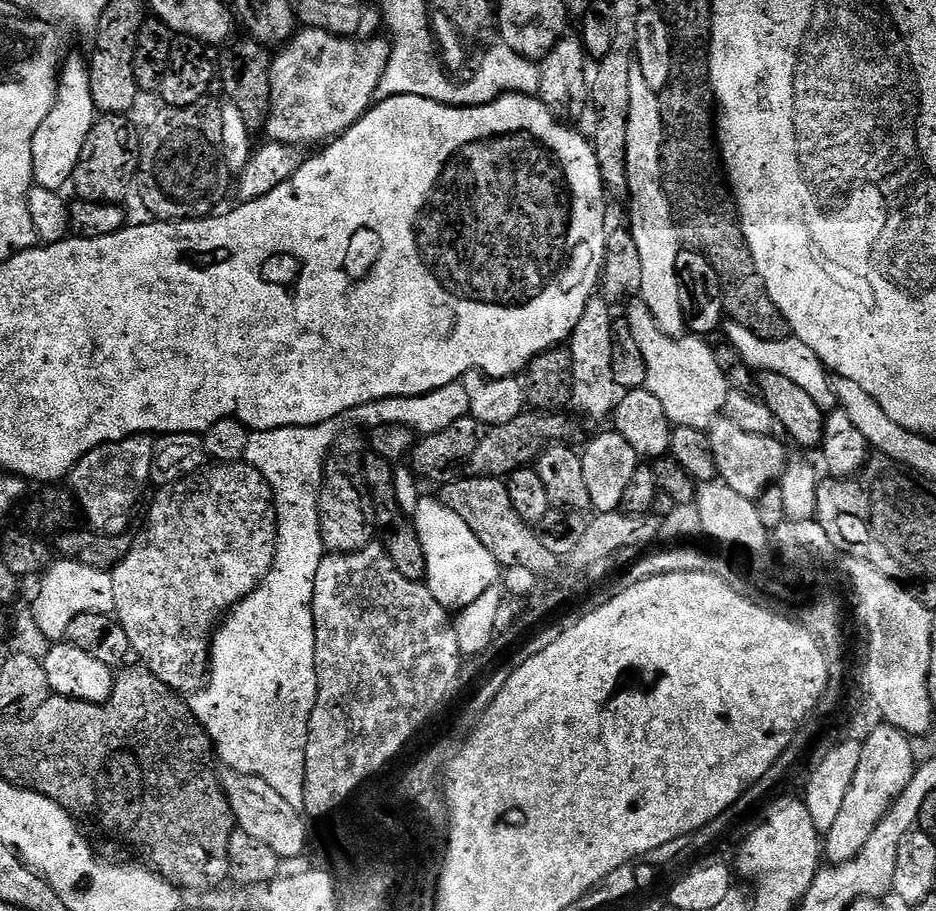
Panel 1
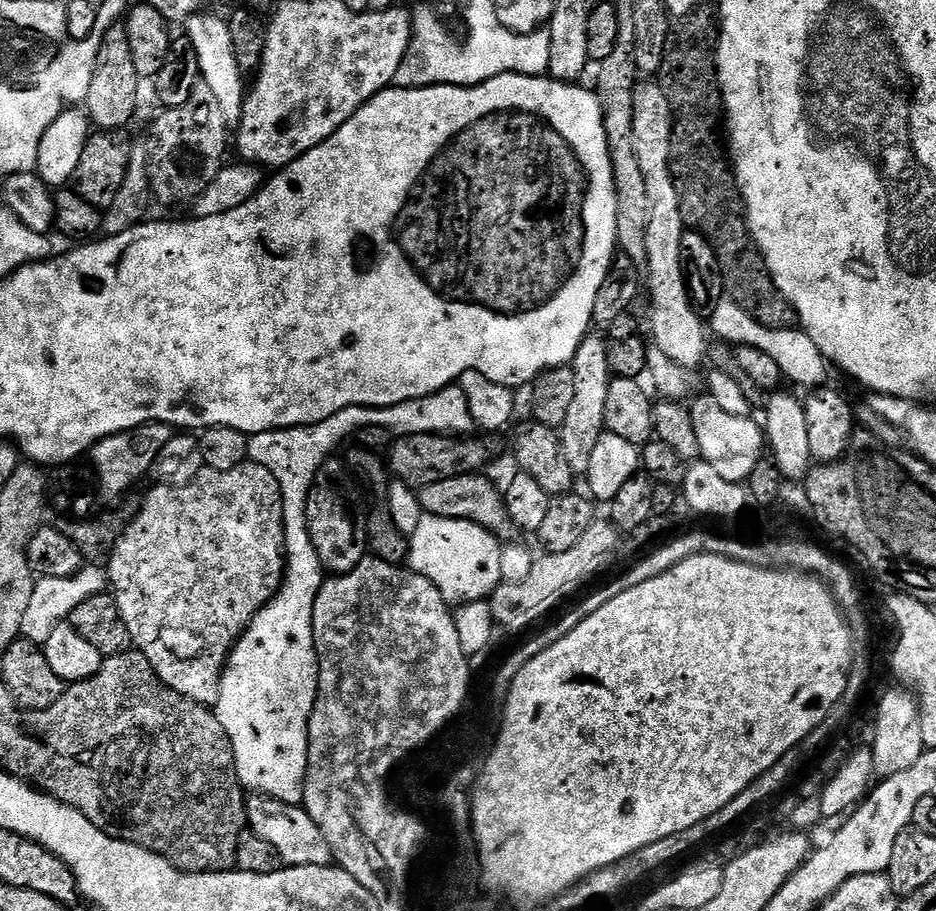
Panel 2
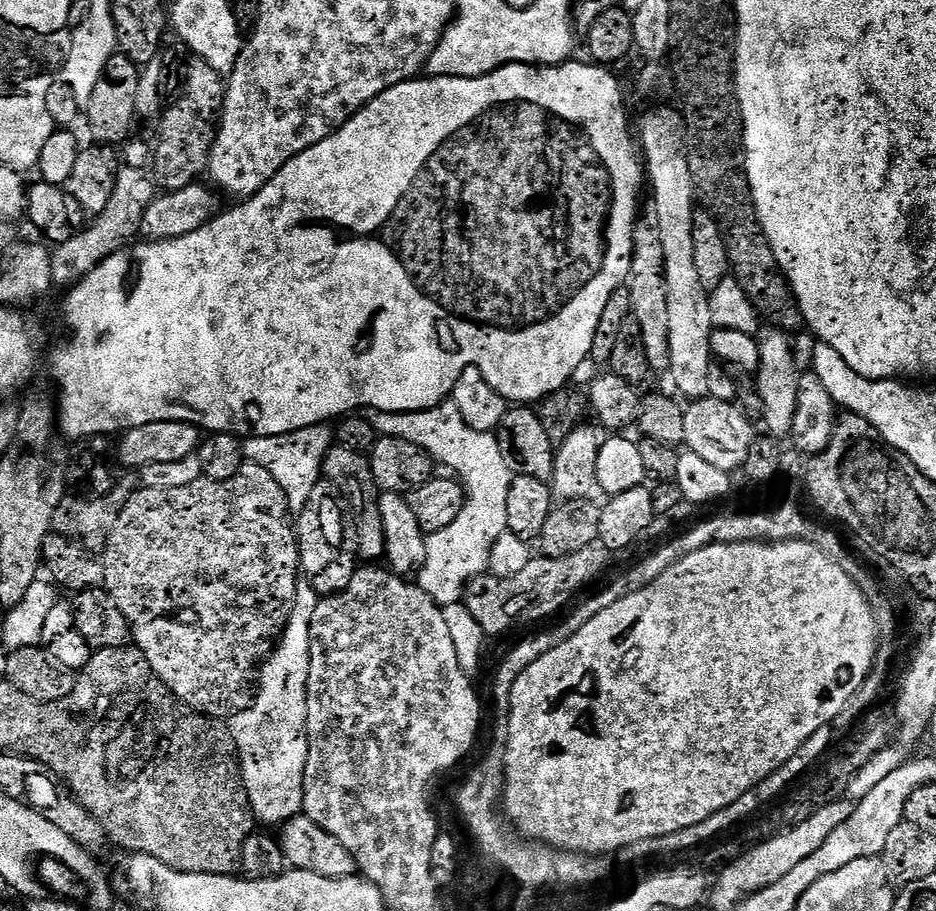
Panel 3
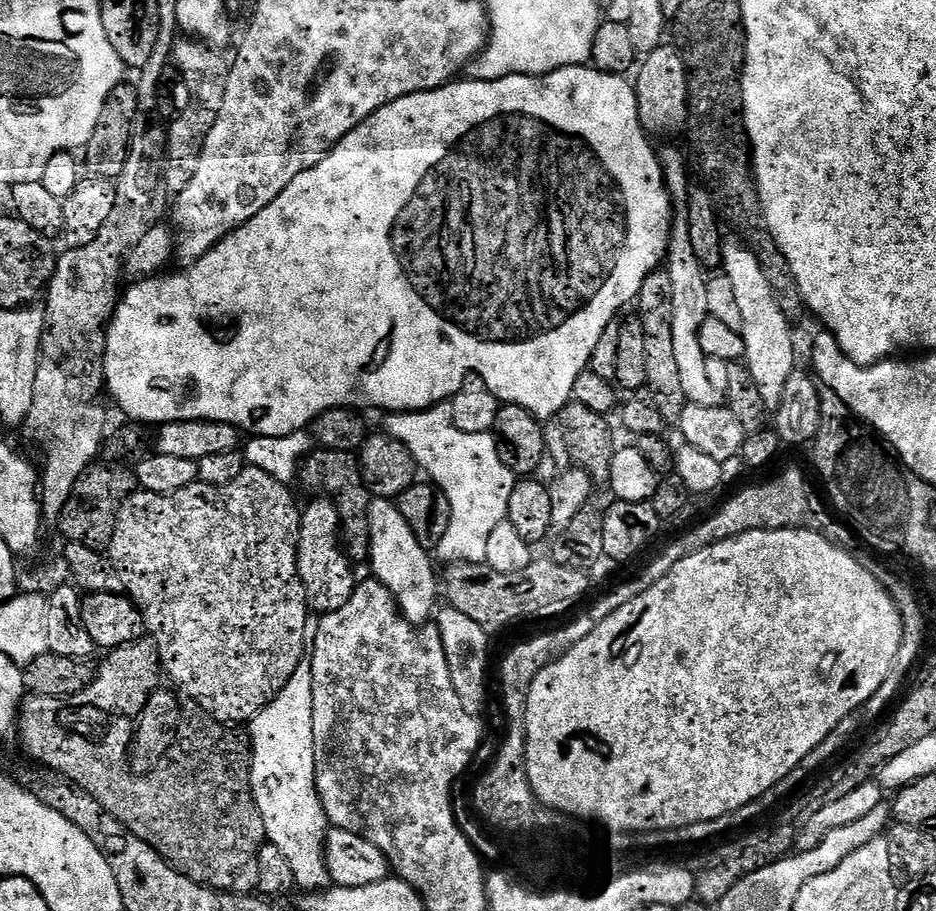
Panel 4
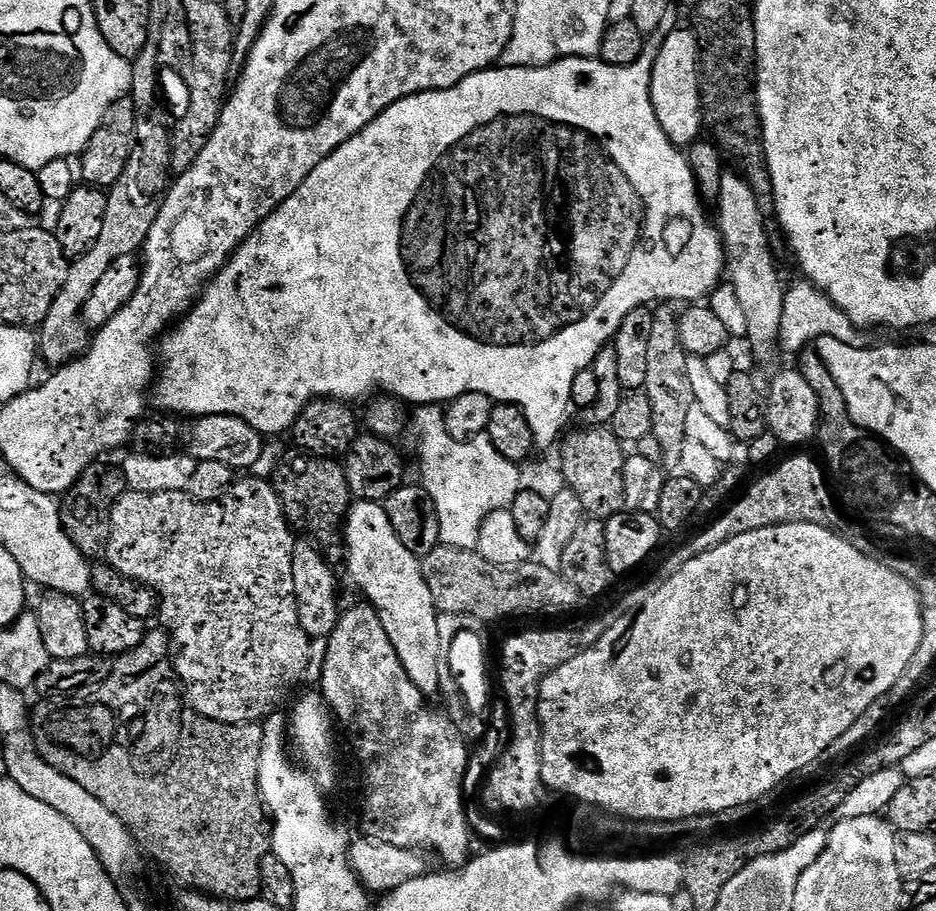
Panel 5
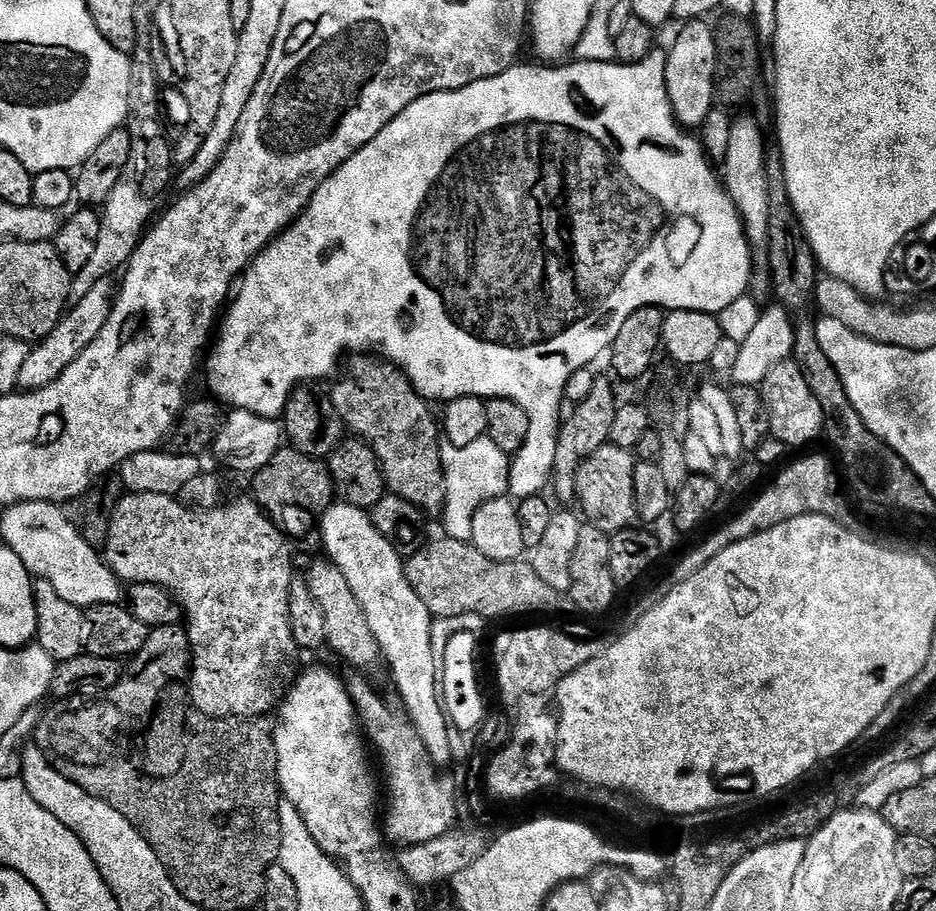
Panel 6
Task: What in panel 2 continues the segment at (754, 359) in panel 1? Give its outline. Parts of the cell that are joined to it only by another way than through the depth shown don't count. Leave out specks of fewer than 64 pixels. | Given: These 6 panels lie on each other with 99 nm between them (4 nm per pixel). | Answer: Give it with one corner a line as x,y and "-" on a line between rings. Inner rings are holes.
725,298
718,302
714,314
710,317
710,332
720,340
725,340
731,346
754,346
754,350
762,350
774,358
780,368
781,375
805,389
821,387
827,380
827,361
814,345
814,340
803,332
803,329
795,328
790,331
772,331
766,326
762,326
747,312
739,302

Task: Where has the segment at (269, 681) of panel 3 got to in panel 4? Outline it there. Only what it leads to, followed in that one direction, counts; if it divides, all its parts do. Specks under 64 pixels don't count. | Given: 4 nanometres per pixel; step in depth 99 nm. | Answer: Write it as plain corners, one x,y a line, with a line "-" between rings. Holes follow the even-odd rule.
302,663
298,670
294,670
284,689
250,721
250,728
252,797
264,819
267,843
278,846
286,862
290,862
297,889
327,889
330,877
324,865
324,841
330,825
320,796
316,793
311,663

